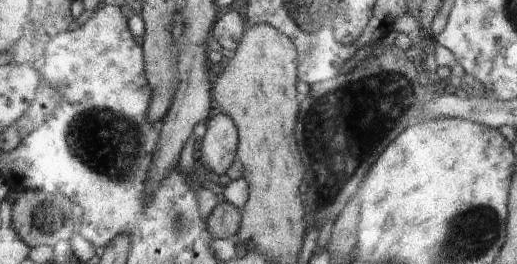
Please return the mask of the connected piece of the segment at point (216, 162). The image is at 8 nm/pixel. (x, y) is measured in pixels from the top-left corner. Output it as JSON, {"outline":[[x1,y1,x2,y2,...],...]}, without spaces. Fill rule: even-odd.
{"outline":[[224,113,217,114,206,123,200,149,202,159,218,175,227,173,228,168,236,160,238,149,238,133,232,119]]}

